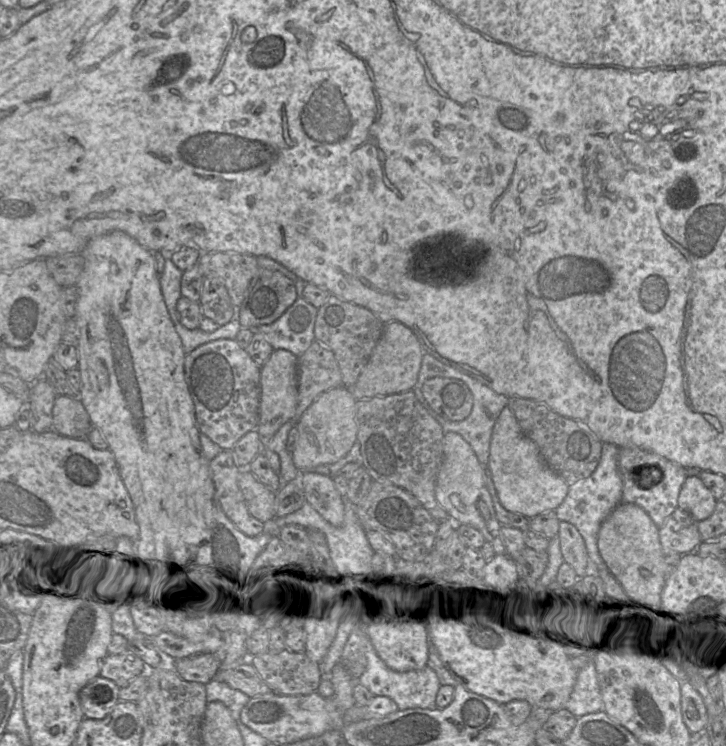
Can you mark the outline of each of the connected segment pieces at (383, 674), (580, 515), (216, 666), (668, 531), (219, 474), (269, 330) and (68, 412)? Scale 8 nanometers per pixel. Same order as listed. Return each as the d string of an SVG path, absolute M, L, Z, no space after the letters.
M367 639L367 669L358 678L358 683L366 687L374 696L386 696L392 699L399 710L410 708L435 709L436 696L441 683L435 671L428 665L421 670L396 672L390 669L378 656L373 645Z
M612 443L602 444L601 460L596 470L587 478L569 486L564 501L555 509L560 521L573 524L583 537L590 559L599 570L608 569L598 548L598 533L603 521L622 501L623 482L618 469L619 447Z
M198 654L176 660L176 671L186 681L207 684L220 670L222 655Z
M677 508L660 528L659 537L664 554L695 552L702 542L698 522L684 510Z
M222 450L209 461L215 487L215 499L236 528L248 537L265 531L264 523L254 518L247 508L238 486L238 476L243 468L235 465L231 450Z
M303 297L295 302L273 323L251 328L263 334L274 350L285 349L299 357L315 341L314 325L317 308Z
M57 396L52 410L52 430L75 439L87 439L93 428L89 415L80 401Z

